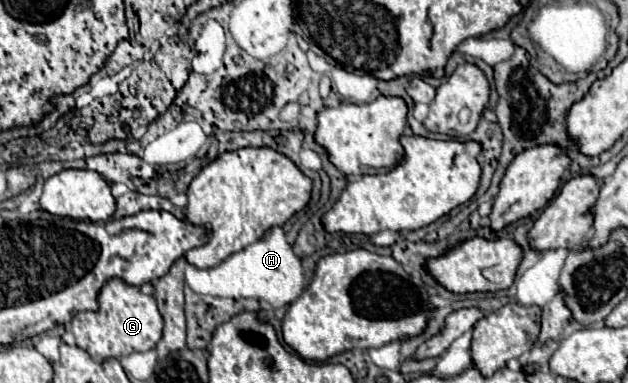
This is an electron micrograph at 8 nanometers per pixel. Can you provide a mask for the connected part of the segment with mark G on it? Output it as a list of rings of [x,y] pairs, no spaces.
[[[111,278],[99,290],[97,302],[97,312],[79,312],[71,320],[71,332],[77,346],[83,348],[93,360],[103,362],[107,358],[121,358],[131,352],[145,352],[159,342],[163,318],[157,310],[155,298],[143,294],[139,286],[131,286],[121,278]]]

